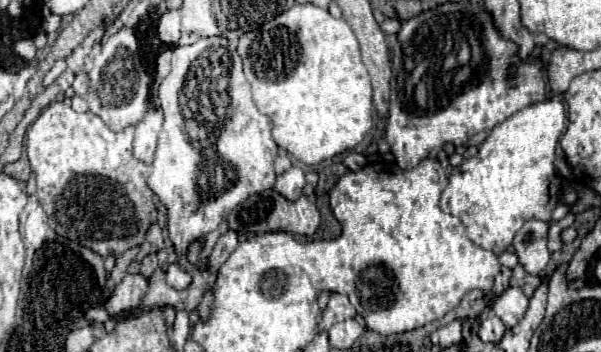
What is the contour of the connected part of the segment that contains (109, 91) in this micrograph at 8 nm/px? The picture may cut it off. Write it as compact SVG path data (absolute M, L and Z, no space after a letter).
M122 28L116 34L112 34L104 44L100 54L92 60L92 68L88 72L90 88L84 96L90 110L104 120L104 124L112 130L126 130L134 128L142 120L142 116L148 110L148 96L150 96L150 84L152 76L146 70L146 64L142 62L140 50L138 50L138 38L132 28Z

